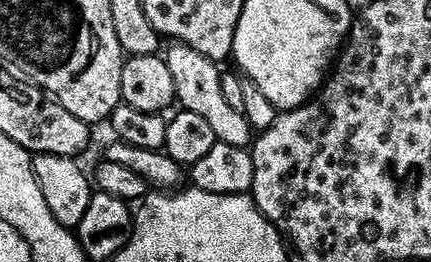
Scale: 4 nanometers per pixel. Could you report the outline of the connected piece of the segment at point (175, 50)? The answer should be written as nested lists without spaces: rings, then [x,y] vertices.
[[[180,42],[168,46],[163,59],[167,70],[171,70],[171,80],[175,82],[176,103],[186,112],[200,114],[211,125],[211,130],[215,130],[217,140],[227,142],[227,146],[249,148],[255,132],[243,112],[235,110],[235,106],[223,98],[223,89],[219,86],[222,69],[211,58],[199,54],[199,50],[191,50],[191,46]]]

